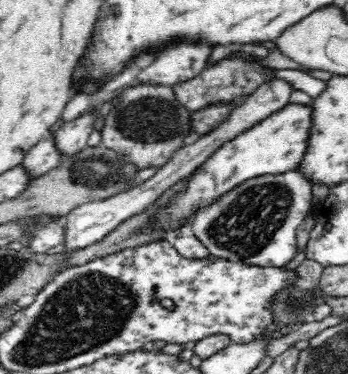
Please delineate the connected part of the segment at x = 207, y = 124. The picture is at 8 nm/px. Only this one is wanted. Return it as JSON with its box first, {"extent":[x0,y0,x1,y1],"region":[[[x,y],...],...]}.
{"extent":[190,95,246,140],"region":[[[245,95],[233,97],[230,101],[217,101],[211,103],[198,111],[192,111],[190,114],[190,132],[193,140],[203,138],[211,130],[219,128],[227,118],[233,114],[235,108],[243,106],[246,100]]]}

